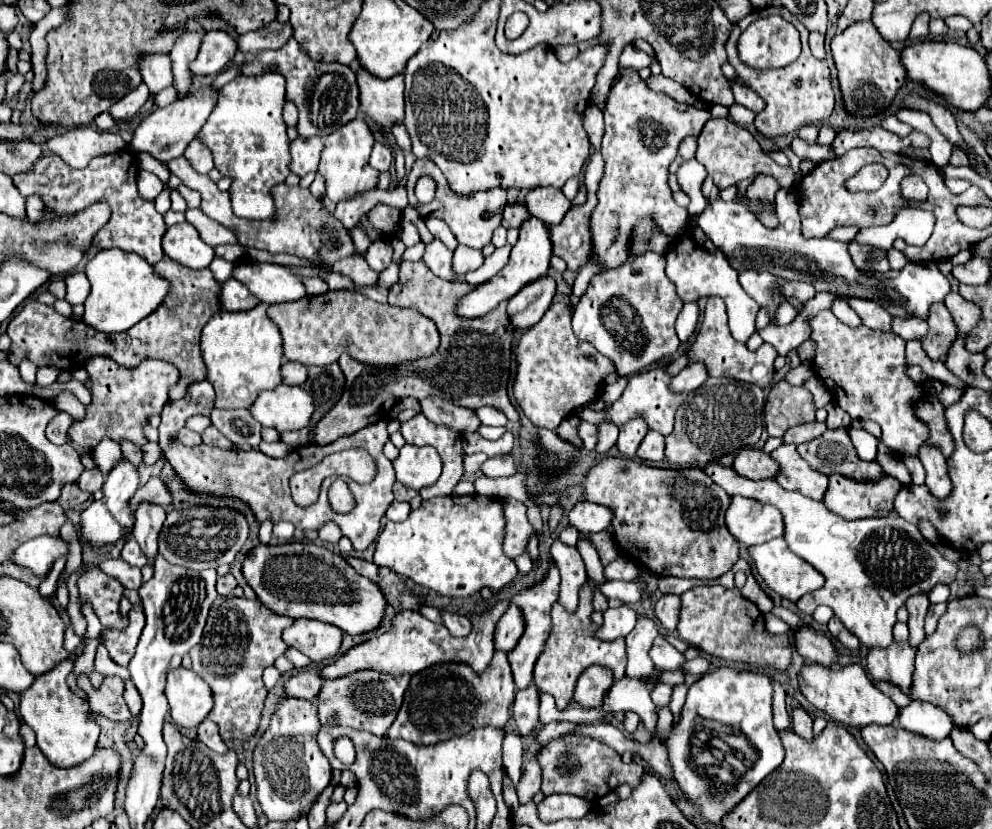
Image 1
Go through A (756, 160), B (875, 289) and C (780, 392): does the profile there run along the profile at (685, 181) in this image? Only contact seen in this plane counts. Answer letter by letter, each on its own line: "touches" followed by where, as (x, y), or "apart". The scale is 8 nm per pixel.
A: touches (703, 165)
B: touches (702, 212)
C: apart

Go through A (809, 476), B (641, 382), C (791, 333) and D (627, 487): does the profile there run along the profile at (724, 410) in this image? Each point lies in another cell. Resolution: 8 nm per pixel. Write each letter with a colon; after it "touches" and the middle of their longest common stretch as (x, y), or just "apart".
A: apart
B: touches (674, 416)
C: apart
D: touches (688, 465)

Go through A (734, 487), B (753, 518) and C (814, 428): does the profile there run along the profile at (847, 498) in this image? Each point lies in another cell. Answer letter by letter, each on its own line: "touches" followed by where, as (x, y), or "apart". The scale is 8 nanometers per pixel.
A: touches (852, 519)
B: apart
C: apart

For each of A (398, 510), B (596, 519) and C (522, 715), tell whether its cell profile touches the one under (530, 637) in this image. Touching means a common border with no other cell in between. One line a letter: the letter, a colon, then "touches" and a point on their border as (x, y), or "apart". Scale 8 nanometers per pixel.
A: apart
B: apart
C: touches (525, 687)

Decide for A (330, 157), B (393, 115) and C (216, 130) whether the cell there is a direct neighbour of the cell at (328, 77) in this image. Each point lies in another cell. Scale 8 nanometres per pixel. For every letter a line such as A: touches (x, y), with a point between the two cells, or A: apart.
A: touches (342, 126)
B: touches (359, 91)
C: touches (275, 72)

